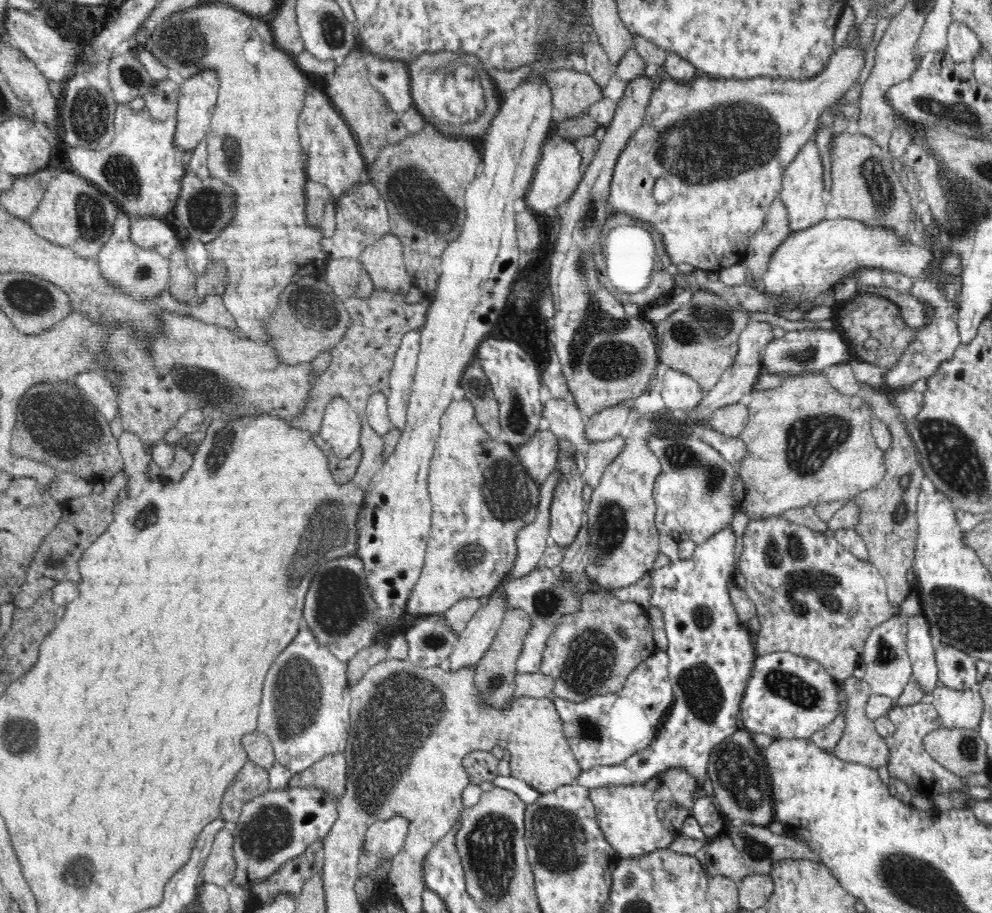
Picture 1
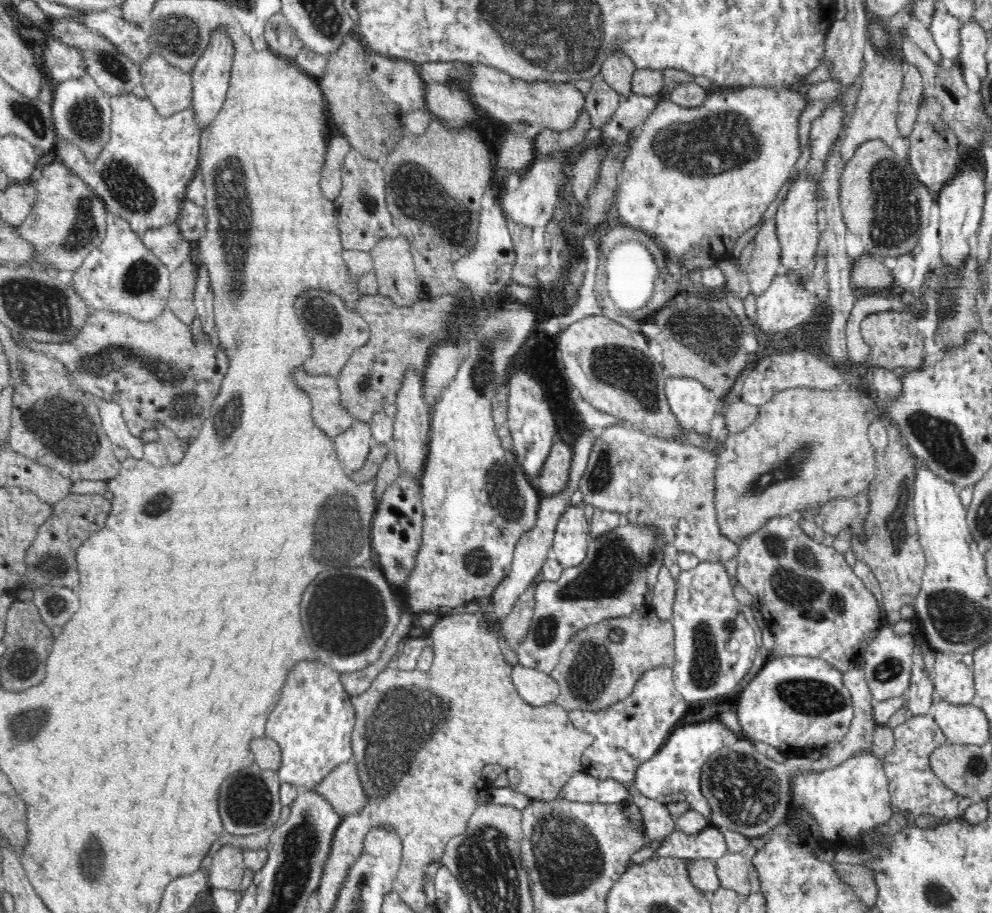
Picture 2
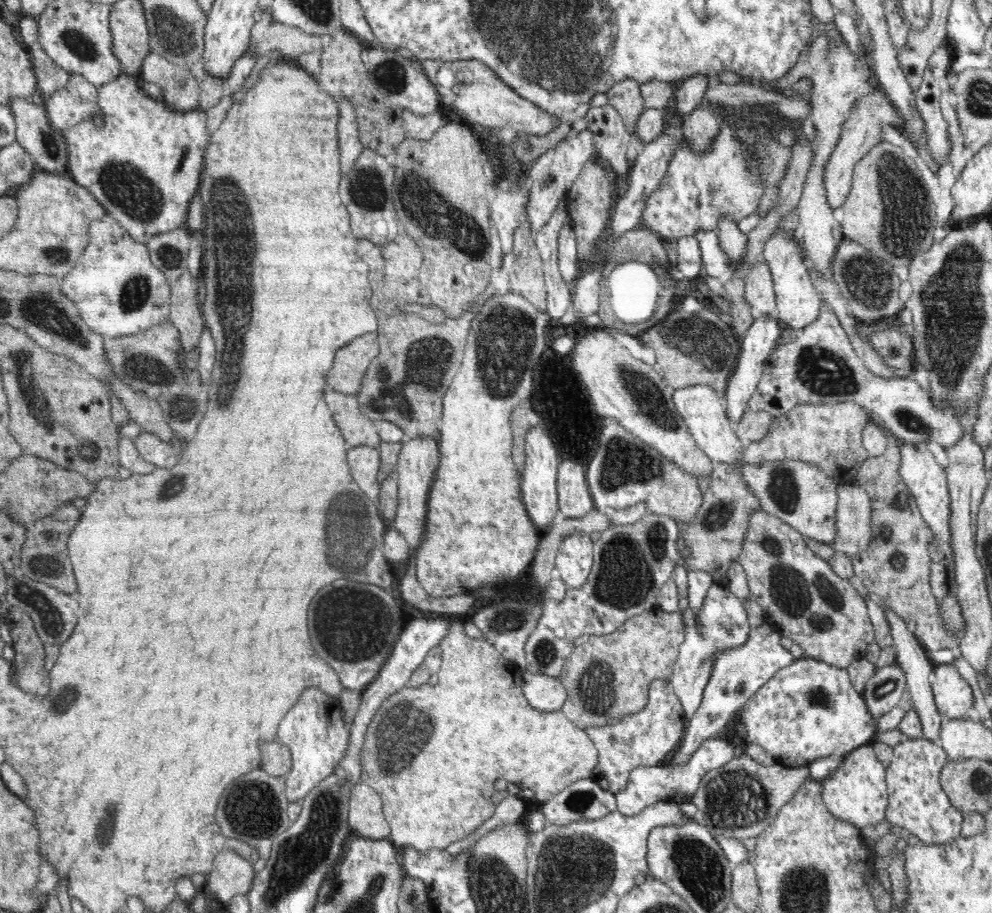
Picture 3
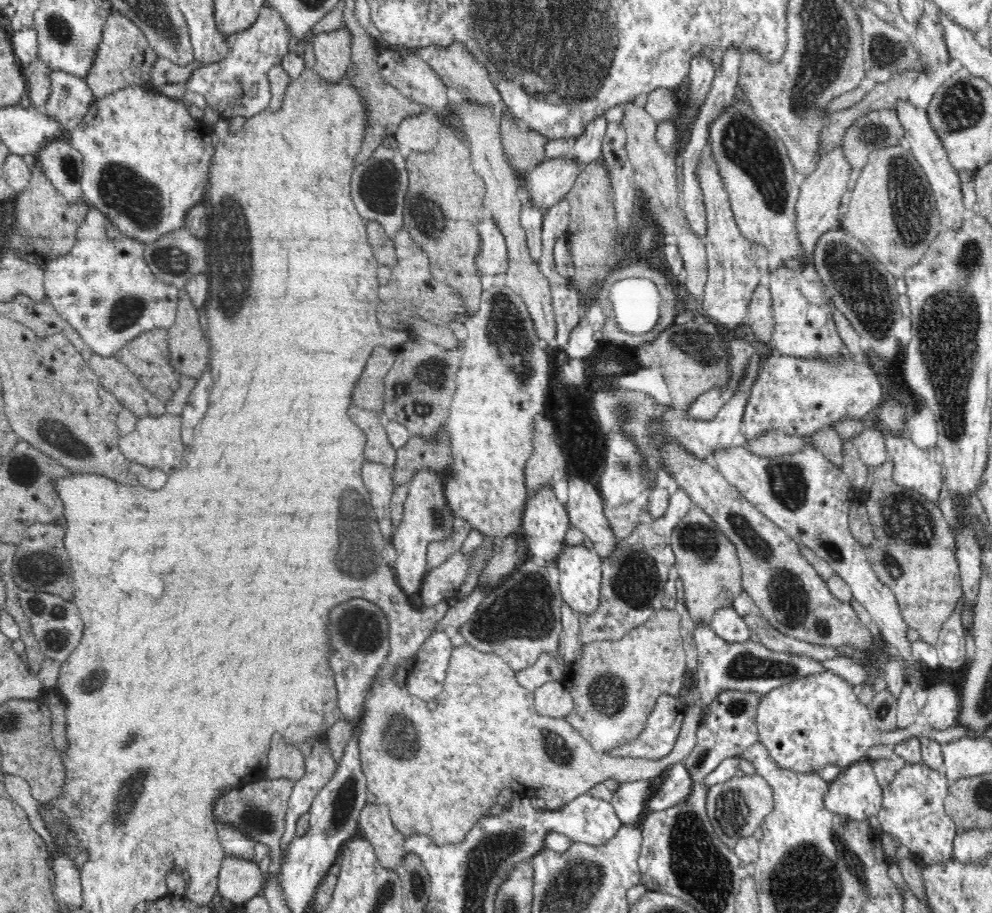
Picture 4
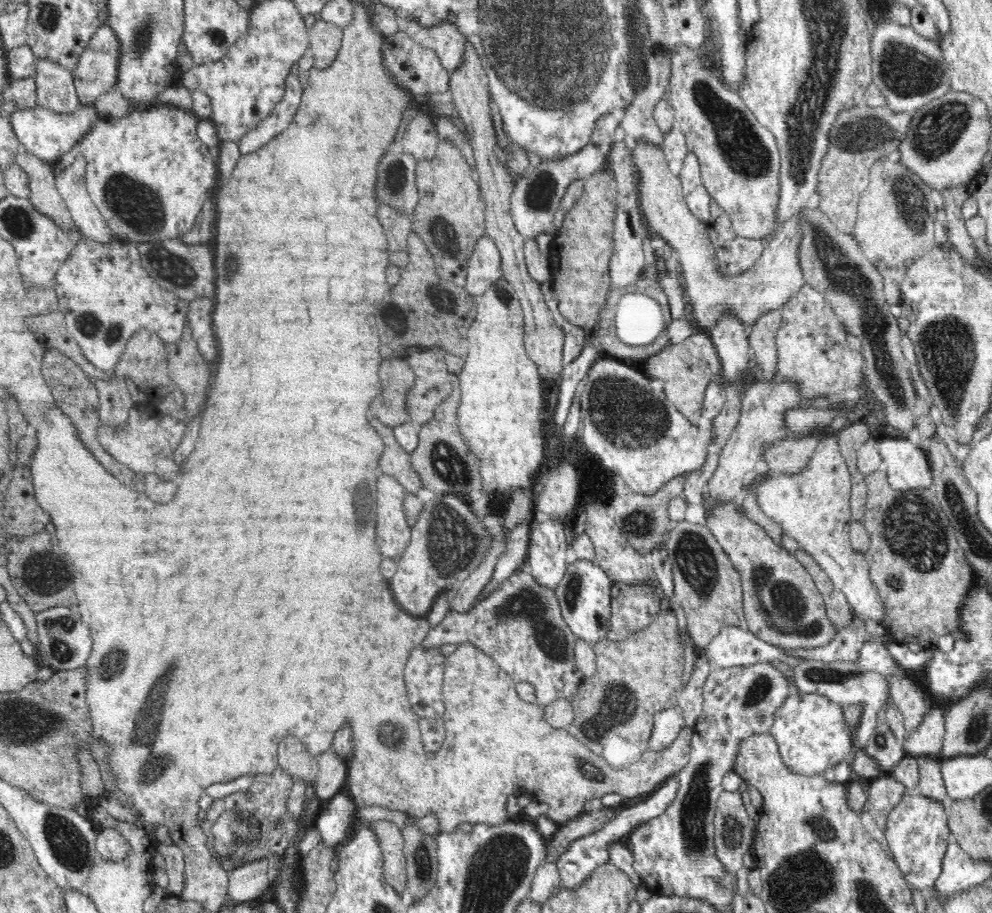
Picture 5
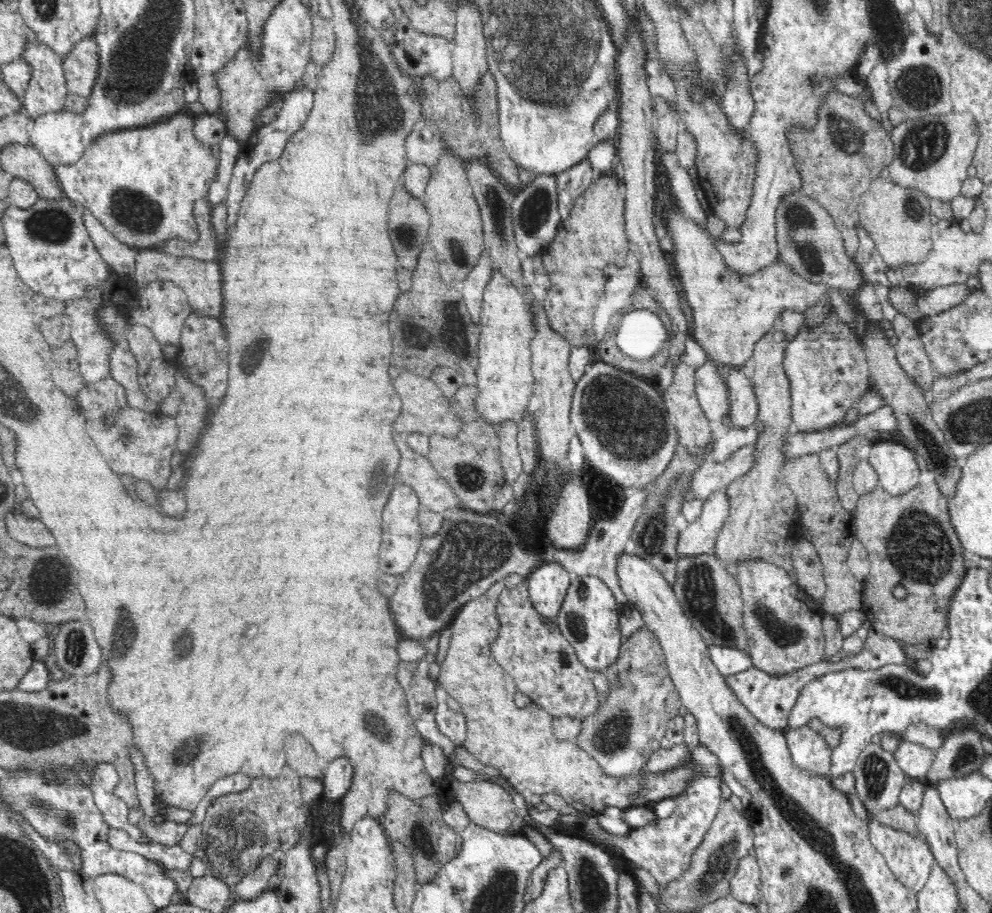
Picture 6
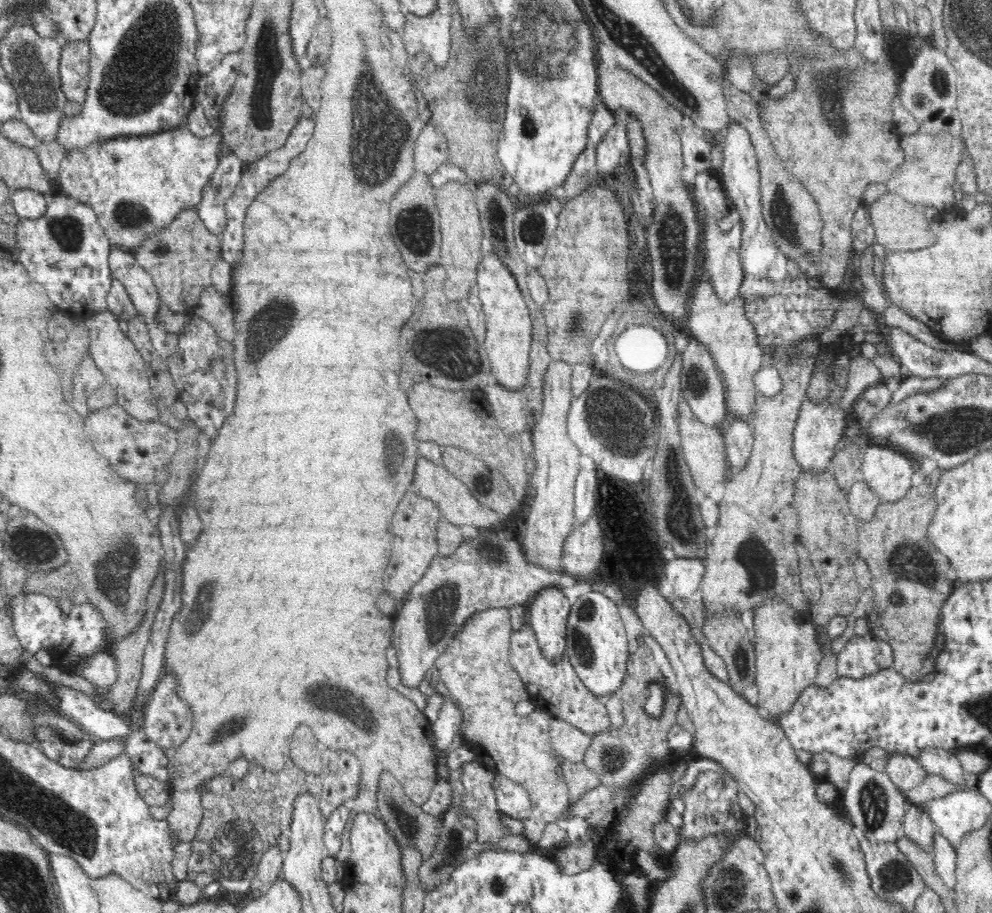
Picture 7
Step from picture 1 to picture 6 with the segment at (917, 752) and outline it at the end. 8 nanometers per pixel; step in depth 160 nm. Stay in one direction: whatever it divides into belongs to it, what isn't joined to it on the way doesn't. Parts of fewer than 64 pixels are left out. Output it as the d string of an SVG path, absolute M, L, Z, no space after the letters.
M872 820L868 825L871 843L876 847L879 854L884 857L890 871L905 888L917 894L928 883L932 864L935 864L935 860L928 843L923 839L923 834L915 827L910 826L910 829L910 831L906 831L888 826L879 827L875 820Z

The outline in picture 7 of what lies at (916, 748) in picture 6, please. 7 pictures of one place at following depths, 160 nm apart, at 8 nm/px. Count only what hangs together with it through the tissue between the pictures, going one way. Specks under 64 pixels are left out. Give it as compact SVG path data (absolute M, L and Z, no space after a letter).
M900 753L889 754L885 772L896 788L904 794L911 788L918 786L927 776L927 772L919 763L918 758Z

